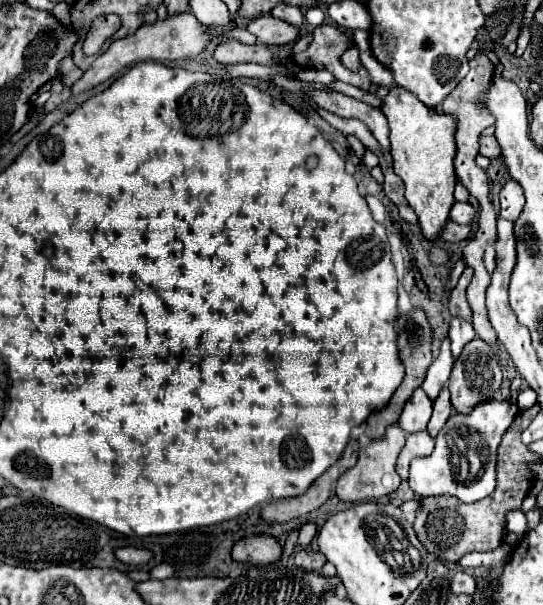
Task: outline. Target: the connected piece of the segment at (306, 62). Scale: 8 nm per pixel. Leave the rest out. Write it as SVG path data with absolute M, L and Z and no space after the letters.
M323 23L313 29L313 41L309 43L309 47L303 53L295 55L293 59L305 69L327 69L339 81L345 81L345 83L361 87L361 89L369 89L371 79L369 79L367 71L361 71L361 75L351 73L339 61L339 57L345 53L345 49L349 49L349 45L351 45L351 41L341 29L337 29L335 25Z

